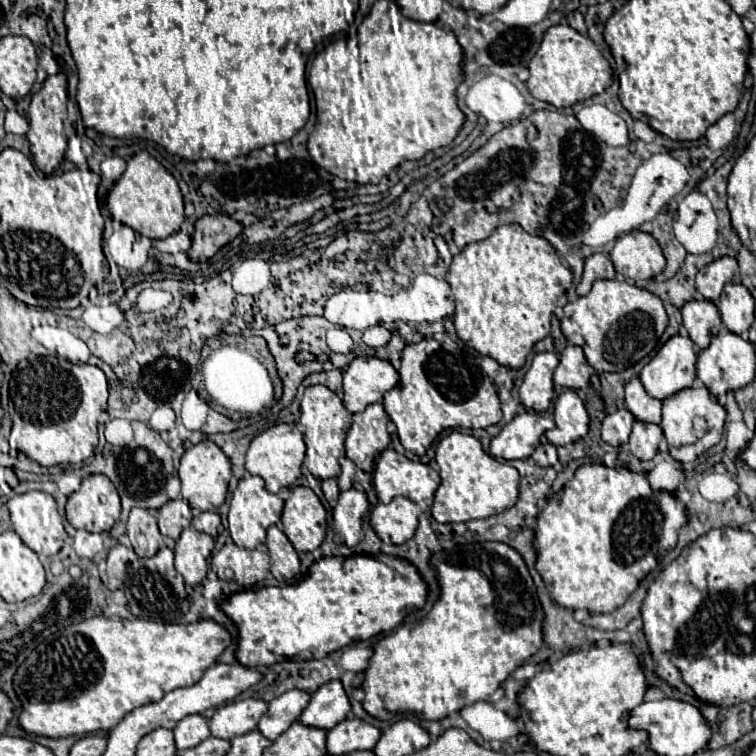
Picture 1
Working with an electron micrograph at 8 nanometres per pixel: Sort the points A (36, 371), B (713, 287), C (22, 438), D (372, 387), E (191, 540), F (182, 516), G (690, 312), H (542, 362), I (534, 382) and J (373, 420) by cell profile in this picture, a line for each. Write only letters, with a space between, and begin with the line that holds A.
A C
B
D
E
F
G
H I
J

